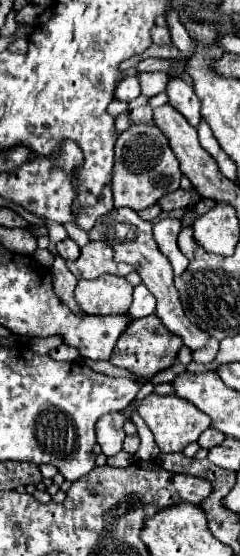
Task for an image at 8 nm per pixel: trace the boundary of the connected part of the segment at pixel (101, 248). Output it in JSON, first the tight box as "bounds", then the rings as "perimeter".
{"bounds":[66,241,136,279],"perimeter":[[[92,241],[86,247],[82,247],[82,253],[76,261],[66,261],[68,269],[78,277],[78,279],[96,279],[104,273],[112,275],[128,275],[136,271],[134,265],[128,263],[116,263],[114,261],[114,251],[108,243],[104,241]]]}

